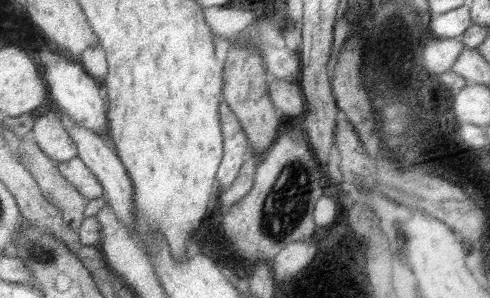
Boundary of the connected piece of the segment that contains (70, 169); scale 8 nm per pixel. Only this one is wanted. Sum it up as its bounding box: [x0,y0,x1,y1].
[57,156,105,202]

